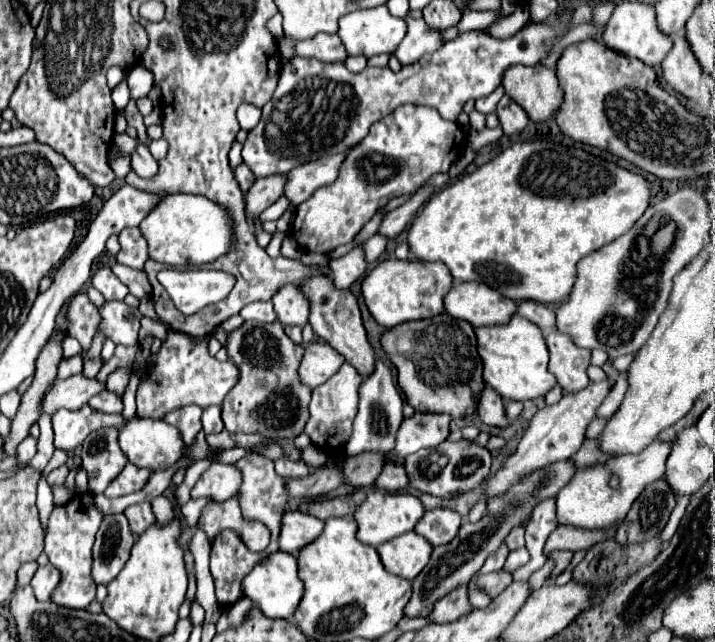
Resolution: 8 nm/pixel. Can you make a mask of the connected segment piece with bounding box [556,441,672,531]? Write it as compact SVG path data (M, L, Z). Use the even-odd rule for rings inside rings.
M650 443L640 455L618 455L616 459L608 459L606 463L578 469L570 483L556 497L556 517L558 525L570 525L576 529L600 529L608 531L618 521L626 517L634 499L640 491L660 479L664 475L664 463L670 455L672 443ZM612 475L618 477L618 487L610 487Z

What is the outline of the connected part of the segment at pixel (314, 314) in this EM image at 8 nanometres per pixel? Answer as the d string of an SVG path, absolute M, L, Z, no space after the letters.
M316 275L312 279L306 279L298 289L304 293L304 297L310 303L308 321L314 333L320 335L340 355L344 355L344 359L352 367L356 367L358 373L362 373L364 377L370 375L374 369L374 351L368 343L366 329L362 325L362 315L360 315L360 305L356 295L352 295L350 289L336 289L332 275Z

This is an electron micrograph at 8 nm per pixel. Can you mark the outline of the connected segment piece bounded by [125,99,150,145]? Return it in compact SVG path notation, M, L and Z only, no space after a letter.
M130 99L128 105L125 107L125 117L128 125L137 129L138 137L148 145L148 143L150 143L150 139L148 139L146 132L147 128L144 125L144 117L139 113L135 100Z

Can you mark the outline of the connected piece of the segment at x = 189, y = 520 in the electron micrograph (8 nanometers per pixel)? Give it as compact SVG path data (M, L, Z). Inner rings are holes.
M210 498L190 499L190 501L181 507L182 519L189 527L196 526L202 509L211 501Z

